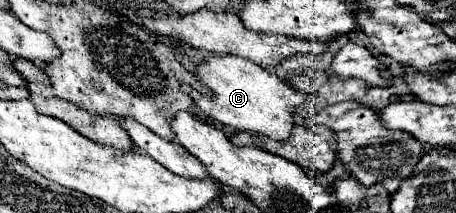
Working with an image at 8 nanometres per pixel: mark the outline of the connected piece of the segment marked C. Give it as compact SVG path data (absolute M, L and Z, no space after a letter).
M222 54L222 56L210 56L204 64L198 66L196 78L212 90L214 96L206 96L200 92L194 92L192 88L184 86L182 90L192 96L196 102L196 108L204 112L206 116L214 118L220 124L232 126L234 130L246 130L254 134L264 134L272 140L288 140L294 128L294 110L296 106L304 104L308 96L302 92L290 88L284 84L274 72L268 72L254 64L252 60L234 56L234 54Z

